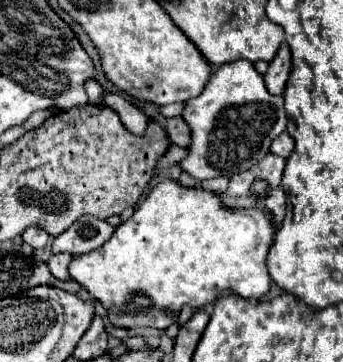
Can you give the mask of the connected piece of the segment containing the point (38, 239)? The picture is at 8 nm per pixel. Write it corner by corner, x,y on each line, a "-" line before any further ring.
31,226
23,232
23,242
27,242
31,248
43,248
47,242
49,242
49,234
43,230
43,228
37,228
37,226

